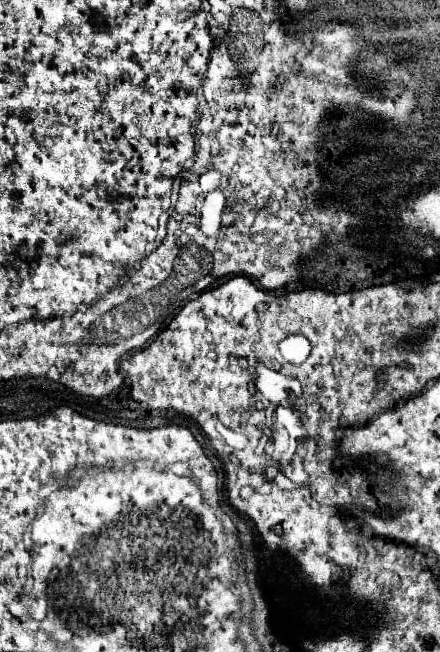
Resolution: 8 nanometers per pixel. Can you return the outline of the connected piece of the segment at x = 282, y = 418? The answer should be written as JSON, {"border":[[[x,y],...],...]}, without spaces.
{"border":[[[279,405],[275,409],[277,421],[279,421],[279,427],[284,428],[288,434],[289,445],[287,450],[281,455],[278,463],[280,465],[285,465],[282,467],[286,467],[296,453],[296,449],[298,447],[298,439],[304,439],[306,437],[306,431],[304,429],[300,414],[293,407],[283,407]]]}

